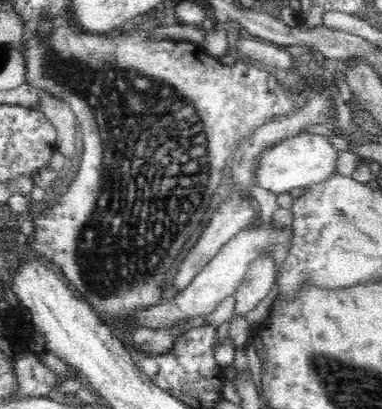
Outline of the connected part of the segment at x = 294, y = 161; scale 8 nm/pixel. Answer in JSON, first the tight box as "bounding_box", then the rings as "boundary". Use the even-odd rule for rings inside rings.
{"bounding_box":[256,133,338,196],"boundary":[[[300,133],[296,137],[288,137],[274,147],[268,147],[260,153],[256,161],[256,186],[268,190],[277,196],[280,193],[289,193],[296,187],[305,187],[312,183],[328,181],[336,171],[338,163],[338,148],[328,140],[327,135]]]}

